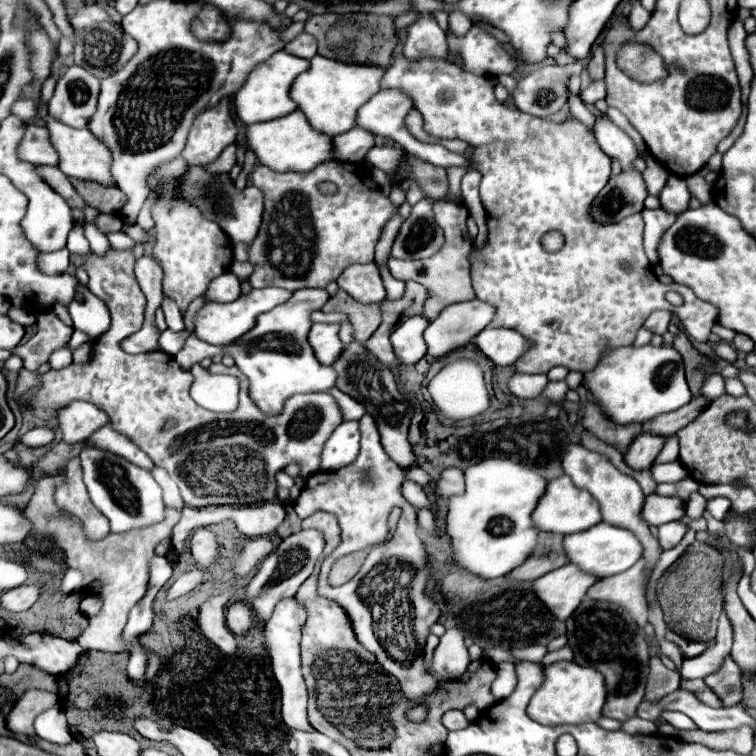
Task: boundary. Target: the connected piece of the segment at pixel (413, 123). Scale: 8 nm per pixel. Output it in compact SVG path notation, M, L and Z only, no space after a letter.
M410 110L410 114L406 116L406 128L420 142L434 142L434 138L422 130L422 116L418 110Z

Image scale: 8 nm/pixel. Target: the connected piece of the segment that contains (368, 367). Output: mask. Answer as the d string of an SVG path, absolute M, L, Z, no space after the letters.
M350 342L344 346L340 358L332 364L336 370L336 388L342 390L344 394L352 396L356 402L364 404L366 412L376 420L380 440L388 456L400 466L400 468L410 468L416 464L416 456L412 454L412 448L408 444L408 424L412 418L412 408L408 400L400 394L394 374L388 366L384 366L376 356L370 354L370 350L362 342Z

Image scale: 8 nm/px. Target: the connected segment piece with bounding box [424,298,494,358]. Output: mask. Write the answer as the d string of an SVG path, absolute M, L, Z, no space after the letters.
M470 300L446 306L436 320L424 330L424 342L430 358L442 358L456 348L466 346L480 330L492 320L492 306L486 302Z

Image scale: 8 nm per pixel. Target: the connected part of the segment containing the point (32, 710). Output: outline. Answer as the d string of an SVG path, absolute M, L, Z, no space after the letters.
M26 690L12 712L6 718L6 726L14 734L34 736L34 720L38 714L46 712L48 708L58 704L58 694L44 692L44 690Z

